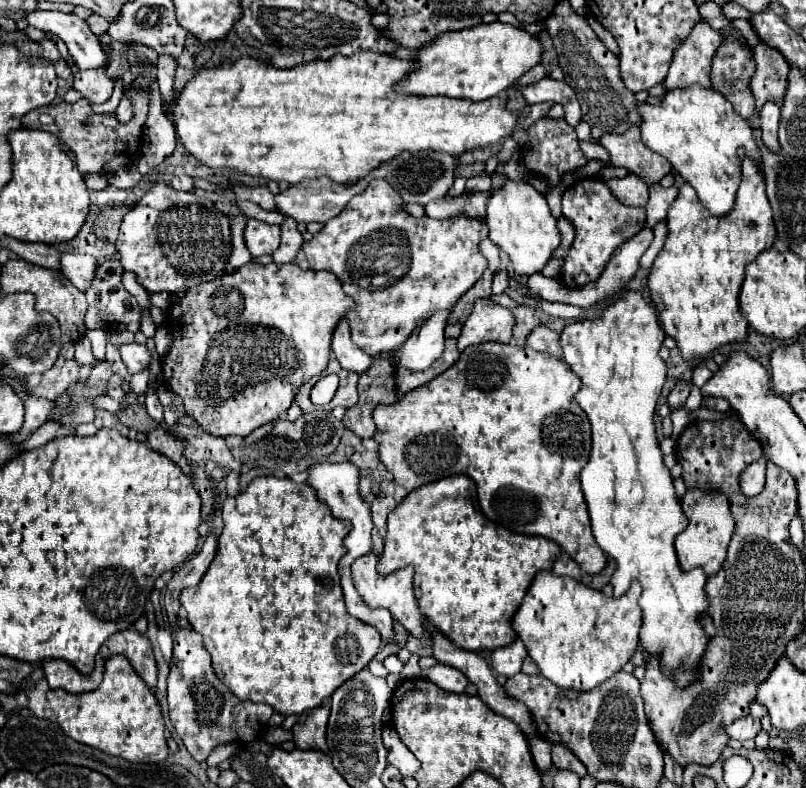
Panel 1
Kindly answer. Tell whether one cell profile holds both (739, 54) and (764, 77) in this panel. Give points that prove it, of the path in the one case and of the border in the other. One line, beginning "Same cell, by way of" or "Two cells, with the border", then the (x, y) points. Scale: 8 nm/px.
Two cells, with the border (753, 49), (756, 70), (750, 79), (749, 86), (751, 94), (754, 96), (757, 112)

